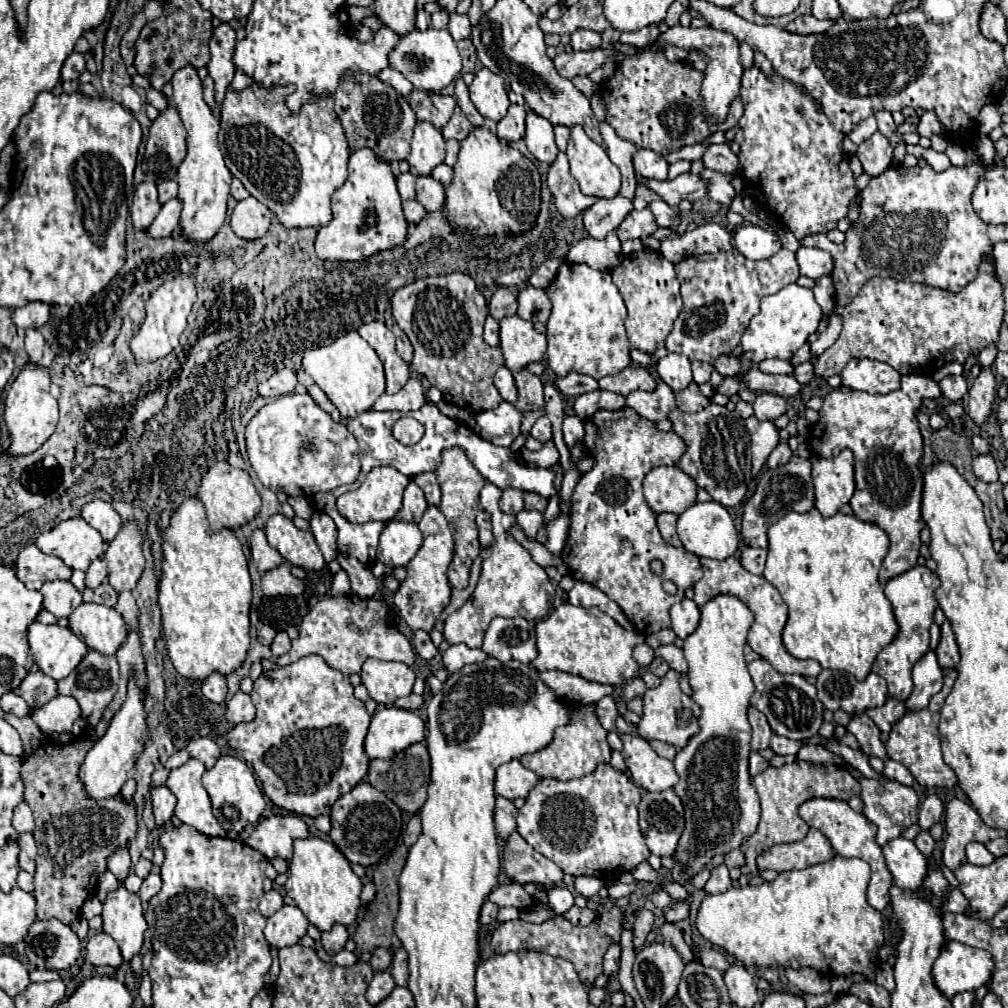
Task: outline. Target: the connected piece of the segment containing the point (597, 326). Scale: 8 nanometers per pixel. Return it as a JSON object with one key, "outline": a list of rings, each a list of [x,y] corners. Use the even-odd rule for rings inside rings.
{"outline":[[[563,260],[555,280],[545,288],[553,310],[547,322],[547,366],[553,374],[565,376],[569,372],[589,374],[595,380],[619,374],[631,364],[629,340],[623,320],[627,318],[625,302],[611,282],[609,272],[593,270],[587,264]]]}

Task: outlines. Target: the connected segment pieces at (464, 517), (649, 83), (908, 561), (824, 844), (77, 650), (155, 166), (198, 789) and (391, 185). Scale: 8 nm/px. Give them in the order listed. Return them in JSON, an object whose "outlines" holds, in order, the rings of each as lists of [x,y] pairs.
{"outlines":[[[[455,446],[443,452],[443,462],[437,468],[437,480],[441,486],[441,512],[445,514],[447,522],[453,526],[453,538],[455,538],[455,556],[449,564],[447,578],[453,588],[465,588],[469,582],[469,570],[473,560],[479,556],[479,540],[477,540],[477,506],[479,506],[479,492],[485,484],[485,478],[475,470],[475,466],[467,460],[465,452]]],[[[643,52],[631,60],[623,60],[603,84],[607,92],[605,122],[613,126],[619,138],[661,156],[689,144],[699,144],[711,134],[701,108],[701,82],[703,72],[695,70],[689,62],[669,62],[661,52]]],[[[909,374],[901,376],[901,388],[889,394],[867,394],[867,392],[857,392],[857,390],[831,390],[825,400],[823,408],[819,410],[819,422],[813,424],[809,432],[809,448],[813,454],[831,458],[831,454],[839,454],[843,448],[849,448],[855,456],[855,484],[857,490],[851,500],[853,514],[863,520],[877,524],[881,530],[887,532],[891,546],[889,554],[883,560],[883,566],[879,570],[879,580],[885,584],[887,580],[911,570],[917,564],[919,558],[919,532],[925,528],[925,522],[921,518],[921,494],[923,494],[923,472],[921,472],[921,458],[923,458],[923,438],[919,432],[919,422],[917,422],[917,408],[921,408],[925,398],[937,398],[941,396],[941,388],[937,382],[933,382],[927,376],[919,374]]],[[[815,828],[809,830],[809,834],[793,844],[777,844],[757,856],[757,868],[759,870],[803,870],[821,862],[827,862],[835,856],[829,840]]],[[[33,622],[29,626],[29,646],[39,670],[57,682],[87,656],[89,648],[67,626]]],[[[173,106],[159,114],[159,118],[151,124],[149,140],[145,146],[145,176],[155,184],[163,180],[175,180],[177,168],[183,162],[187,130],[181,124],[181,118]]],[[[193,758],[187,764],[171,770],[165,786],[177,796],[175,816],[205,836],[227,836],[211,812],[209,794],[201,784],[203,772],[203,762]]],[[[361,148],[351,154],[349,178],[331,196],[333,220],[321,226],[315,240],[315,250],[321,260],[361,260],[379,250],[389,250],[403,244],[407,238],[407,220],[397,192],[391,164],[379,160],[371,148]]]]}

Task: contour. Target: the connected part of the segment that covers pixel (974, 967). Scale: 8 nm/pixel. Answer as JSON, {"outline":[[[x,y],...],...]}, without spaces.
{"outline":[[[947,942],[933,964],[933,982],[945,998],[975,992],[987,984],[993,972],[991,954],[961,942]]]}

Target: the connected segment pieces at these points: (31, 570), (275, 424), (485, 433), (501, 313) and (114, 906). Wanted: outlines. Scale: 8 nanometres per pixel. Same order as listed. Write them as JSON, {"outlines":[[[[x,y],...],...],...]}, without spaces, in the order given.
{"outlines":[[[[35,544],[23,548],[15,562],[17,578],[31,590],[39,590],[49,580],[69,580],[71,568],[67,568],[57,556],[39,552]]],[[[283,394],[265,404],[247,424],[247,456],[261,480],[261,484],[273,492],[285,492],[287,496],[313,496],[317,492],[333,490],[341,484],[353,484],[359,476],[359,444],[345,424],[335,422],[323,412],[309,394]]],[[[503,400],[497,408],[477,414],[475,432],[495,446],[509,448],[513,440],[521,434],[519,432],[521,420],[523,420],[523,414],[513,404]]],[[[497,288],[495,294],[489,300],[489,314],[497,320],[505,318],[505,316],[513,316],[515,314],[515,294],[509,288]]],[[[121,882],[119,890],[109,892],[107,900],[103,902],[101,918],[103,930],[119,944],[123,962],[129,962],[135,954],[139,954],[143,946],[143,934],[147,930],[139,894],[127,892]]]]}

